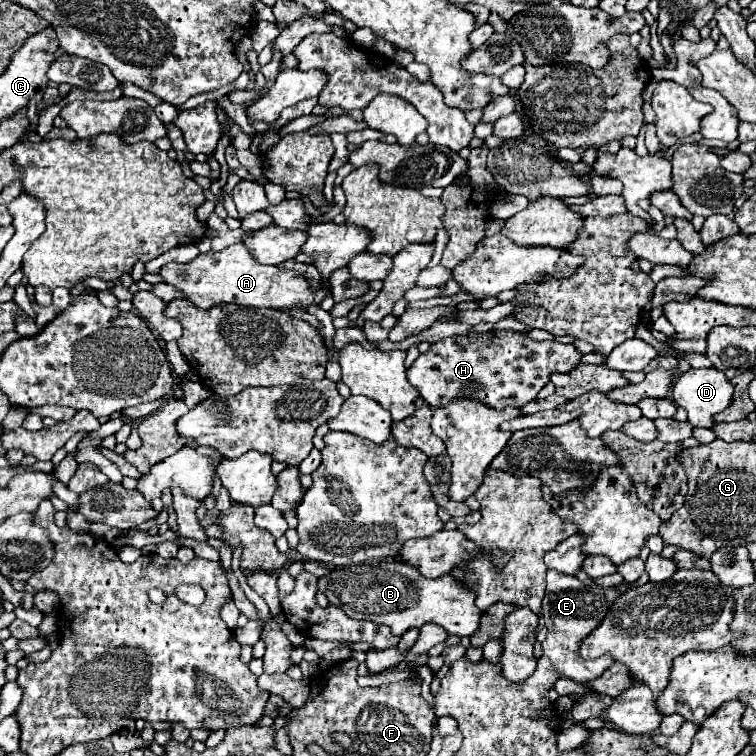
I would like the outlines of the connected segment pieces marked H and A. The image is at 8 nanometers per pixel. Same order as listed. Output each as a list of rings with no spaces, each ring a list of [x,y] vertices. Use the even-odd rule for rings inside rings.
[[[490,331],[490,333],[482,333],[482,335],[470,333],[470,335],[462,335],[462,337],[448,337],[448,339],[442,339],[434,345],[430,345],[430,349],[426,353],[422,353],[410,367],[408,381],[418,389],[420,397],[430,407],[442,407],[442,405],[450,403],[454,397],[472,397],[494,409],[504,409],[508,405],[522,407],[536,399],[540,389],[550,381],[552,373],[566,373],[566,371],[578,367],[580,359],[582,359],[582,353],[574,345],[564,345],[558,341],[538,343],[516,331]]]
[[[236,243],[220,253],[210,251],[206,255],[198,255],[190,263],[168,263],[162,267],[160,275],[166,283],[178,287],[188,297],[188,301],[200,309],[216,307],[222,303],[236,303],[242,307],[266,307],[280,311],[300,307],[306,311],[310,305],[320,305],[328,295],[324,279],[320,279],[318,289],[312,289],[304,273],[274,265],[262,265],[250,255],[250,249],[244,247],[244,243]]]

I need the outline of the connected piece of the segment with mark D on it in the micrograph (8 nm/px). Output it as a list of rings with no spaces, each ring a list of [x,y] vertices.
[[[690,369],[672,387],[672,399],[686,409],[688,421],[706,429],[712,429],[716,425],[714,415],[732,403],[732,393],[730,379],[718,369]]]

